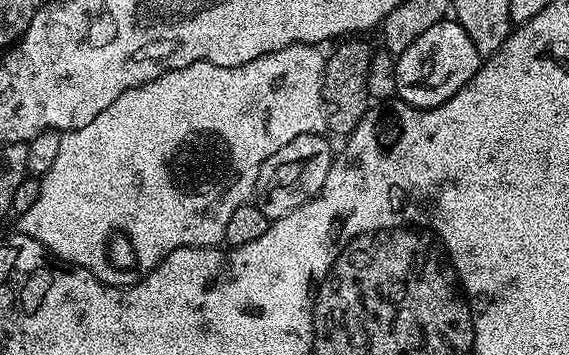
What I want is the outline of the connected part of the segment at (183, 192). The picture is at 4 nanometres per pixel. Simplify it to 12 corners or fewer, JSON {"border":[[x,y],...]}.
{"border":[[325,52],[168,71],[60,136],[19,230],[136,283],[324,135]]}

